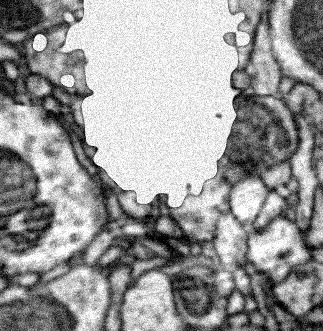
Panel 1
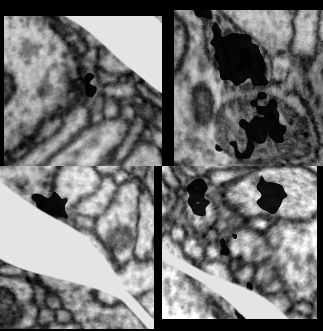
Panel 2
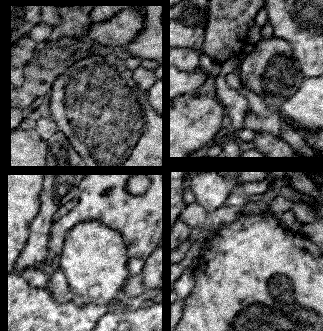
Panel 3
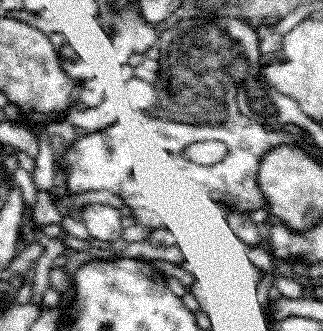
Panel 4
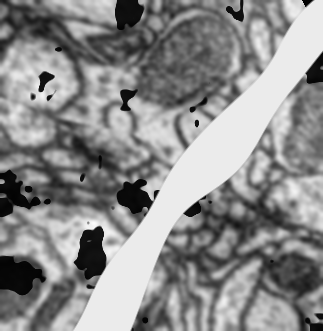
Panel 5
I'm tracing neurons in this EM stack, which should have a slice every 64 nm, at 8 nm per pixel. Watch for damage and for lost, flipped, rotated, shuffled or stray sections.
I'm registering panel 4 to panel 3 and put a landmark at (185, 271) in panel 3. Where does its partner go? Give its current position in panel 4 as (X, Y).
(170, 272)

